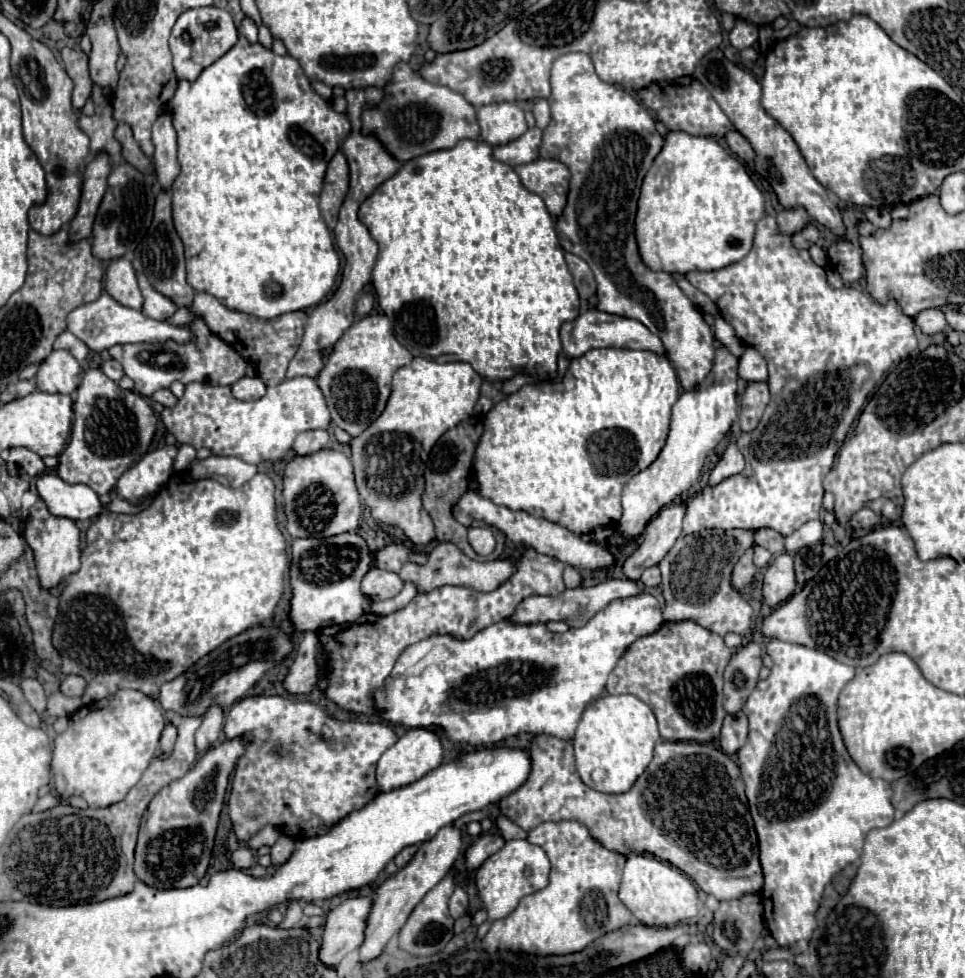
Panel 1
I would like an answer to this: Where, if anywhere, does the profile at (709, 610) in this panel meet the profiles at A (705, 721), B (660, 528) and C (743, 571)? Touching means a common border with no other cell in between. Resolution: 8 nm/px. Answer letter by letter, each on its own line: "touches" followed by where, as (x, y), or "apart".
A: touches (697, 624)
B: touches (669, 549)
C: touches (733, 569)

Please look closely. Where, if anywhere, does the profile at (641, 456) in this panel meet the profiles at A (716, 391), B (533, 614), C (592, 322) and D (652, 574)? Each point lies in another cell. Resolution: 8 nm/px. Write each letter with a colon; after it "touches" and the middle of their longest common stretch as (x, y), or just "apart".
A: touches (650, 464)
B: apart
C: touches (619, 348)
D: apart

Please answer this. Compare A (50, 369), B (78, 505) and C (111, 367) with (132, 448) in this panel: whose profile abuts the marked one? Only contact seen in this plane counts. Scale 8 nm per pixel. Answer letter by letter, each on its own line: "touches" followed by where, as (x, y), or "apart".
A: touches (79, 382)
B: touches (81, 483)
C: touches (107, 375)

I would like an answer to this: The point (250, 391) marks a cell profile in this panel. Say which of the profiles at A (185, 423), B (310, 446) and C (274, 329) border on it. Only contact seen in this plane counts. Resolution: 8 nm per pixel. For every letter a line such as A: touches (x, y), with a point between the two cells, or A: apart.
A: touches (246, 400)
B: apart
C: touches (261, 380)

